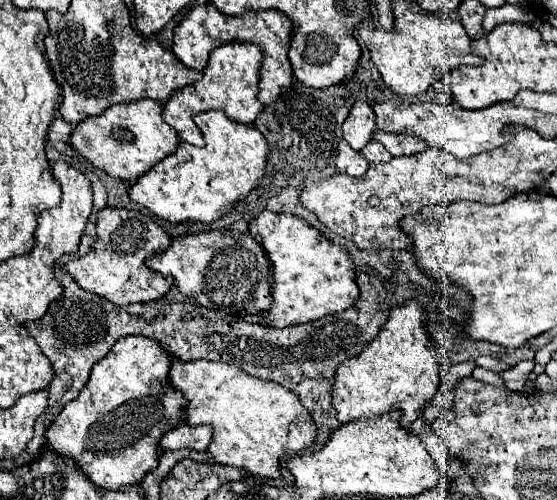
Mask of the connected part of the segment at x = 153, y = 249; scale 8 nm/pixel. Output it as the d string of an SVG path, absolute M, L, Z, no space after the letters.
M104 207L98 213L98 239L84 257L78 257L64 265L64 271L70 273L80 287L102 295L118 305L146 303L164 297L174 285L172 277L164 277L144 265L146 257L162 253L170 247L170 235L156 223L152 217L130 211L124 207Z

